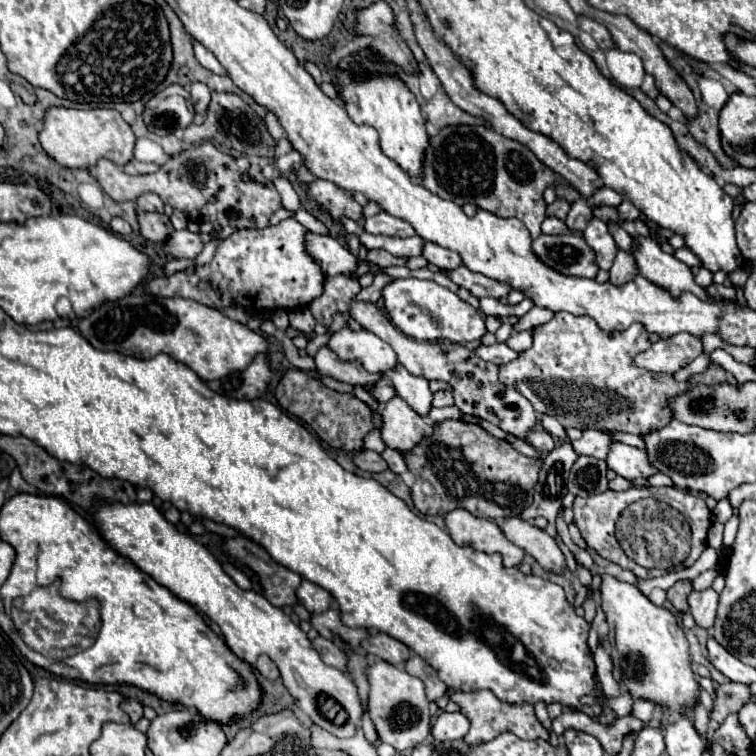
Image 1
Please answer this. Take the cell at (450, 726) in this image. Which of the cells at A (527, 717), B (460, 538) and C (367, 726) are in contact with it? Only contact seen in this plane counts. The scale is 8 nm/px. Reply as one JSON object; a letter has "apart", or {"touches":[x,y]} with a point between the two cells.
{"A":{"touches":[467,720]},"B":"apart","C":"apart"}

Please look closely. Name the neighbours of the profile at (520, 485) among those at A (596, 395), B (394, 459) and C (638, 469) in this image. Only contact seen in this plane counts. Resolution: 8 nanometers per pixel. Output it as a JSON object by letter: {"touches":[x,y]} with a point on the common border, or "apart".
{"A":"apart","B":{"touches":[405,462]},"C":"apart"}

